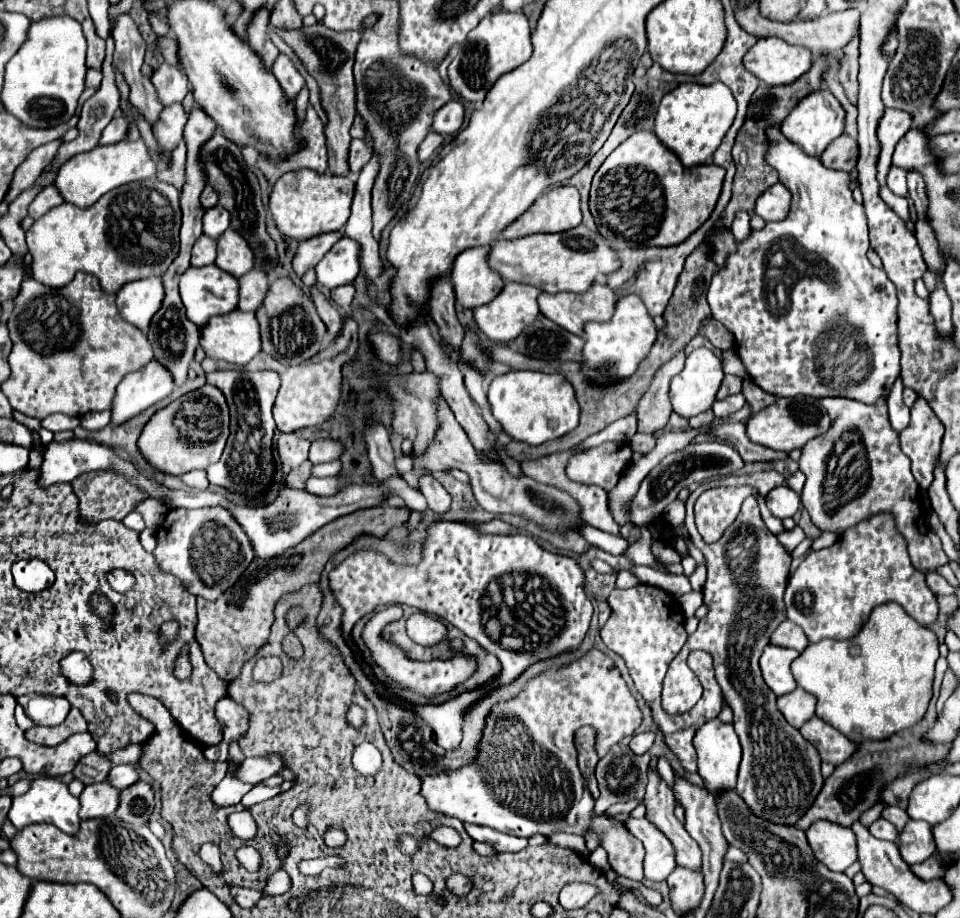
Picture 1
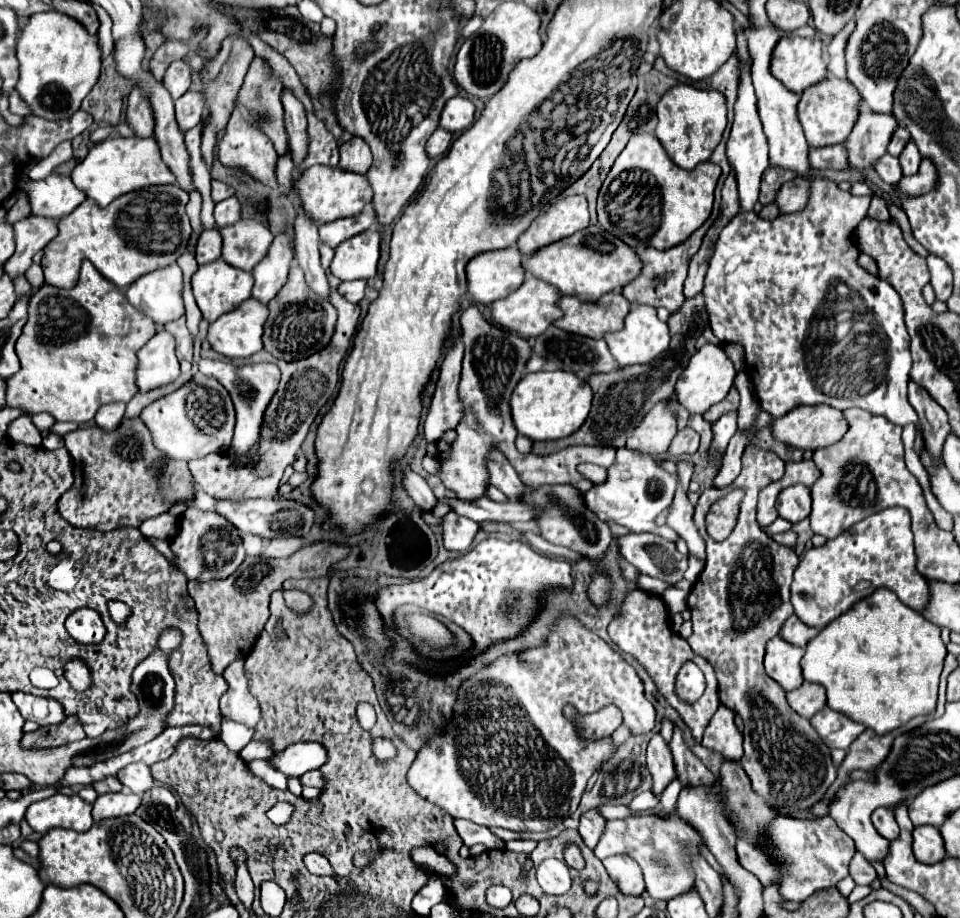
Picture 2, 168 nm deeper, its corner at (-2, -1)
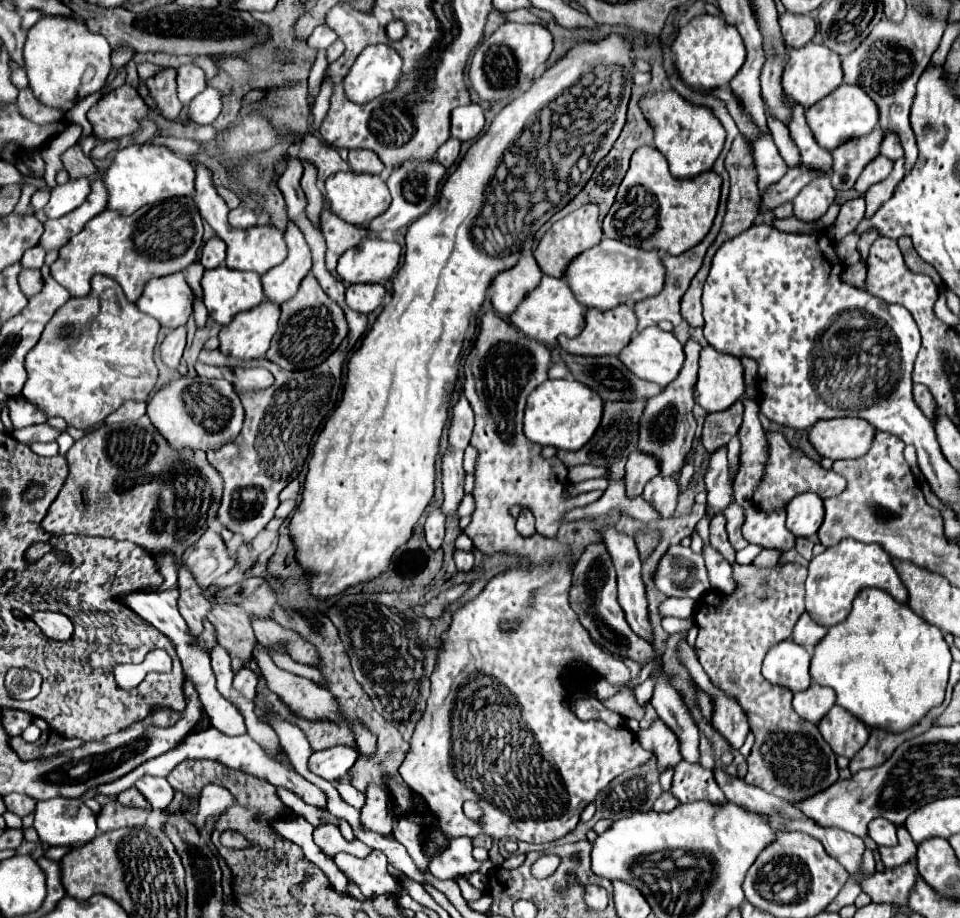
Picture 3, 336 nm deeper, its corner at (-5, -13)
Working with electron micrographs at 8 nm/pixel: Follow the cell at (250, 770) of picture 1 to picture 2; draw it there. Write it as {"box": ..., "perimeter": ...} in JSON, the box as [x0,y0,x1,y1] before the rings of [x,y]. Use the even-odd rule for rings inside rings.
{"box":[268,742,326,776],"perimeter":[[[300,742],[278,752],[268,760],[286,776],[302,776],[308,770],[322,768],[326,762],[326,748],[320,742]]]}

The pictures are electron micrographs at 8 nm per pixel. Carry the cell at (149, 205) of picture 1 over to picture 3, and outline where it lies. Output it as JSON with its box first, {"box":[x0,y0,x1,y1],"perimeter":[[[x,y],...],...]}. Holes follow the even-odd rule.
{"box":[51,196,203,302],"perimeter":[[[177,196],[149,204],[131,216],[123,216],[115,210],[103,210],[59,250],[61,258],[67,258],[67,264],[61,260],[53,262],[51,276],[69,290],[71,296],[85,296],[89,292],[89,280],[95,274],[105,274],[123,288],[131,302],[135,302],[149,278],[185,270],[197,258],[203,242],[201,238],[203,220],[191,196]]]}

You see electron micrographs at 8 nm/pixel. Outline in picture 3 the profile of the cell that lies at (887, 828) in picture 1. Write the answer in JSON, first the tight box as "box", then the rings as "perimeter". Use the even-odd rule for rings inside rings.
{"box":[869,818,897,846],"perimeter":[[[875,818],[869,824],[869,836],[877,842],[877,846],[895,846],[897,844],[895,824],[891,824],[885,818]]]}

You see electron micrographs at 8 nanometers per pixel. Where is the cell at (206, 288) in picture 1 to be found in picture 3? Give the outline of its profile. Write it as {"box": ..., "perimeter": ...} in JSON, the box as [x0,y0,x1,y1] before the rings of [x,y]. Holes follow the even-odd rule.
{"box":[201,264,265,326],"perimeter":[[[225,264],[221,268],[205,270],[201,286],[203,286],[203,302],[205,302],[207,310],[209,310],[209,318],[215,320],[221,326],[229,324],[235,318],[235,314],[251,310],[251,308],[255,308],[257,304],[261,304],[265,300],[265,294],[263,294],[263,288],[261,288],[261,276],[259,274],[231,270]]]}

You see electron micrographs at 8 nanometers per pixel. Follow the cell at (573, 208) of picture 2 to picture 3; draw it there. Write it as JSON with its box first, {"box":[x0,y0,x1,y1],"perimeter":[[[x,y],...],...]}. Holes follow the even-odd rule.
{"box":[533,204,603,278],"perimeter":[[[585,204],[581,206],[579,210],[571,212],[569,216],[557,220],[551,230],[541,238],[541,242],[537,244],[533,256],[541,268],[541,272],[545,276],[557,276],[561,278],[561,274],[565,272],[567,264],[577,256],[581,254],[583,250],[595,246],[599,240],[601,240],[603,232],[601,232],[601,222],[599,222],[599,210],[595,204]]]}

